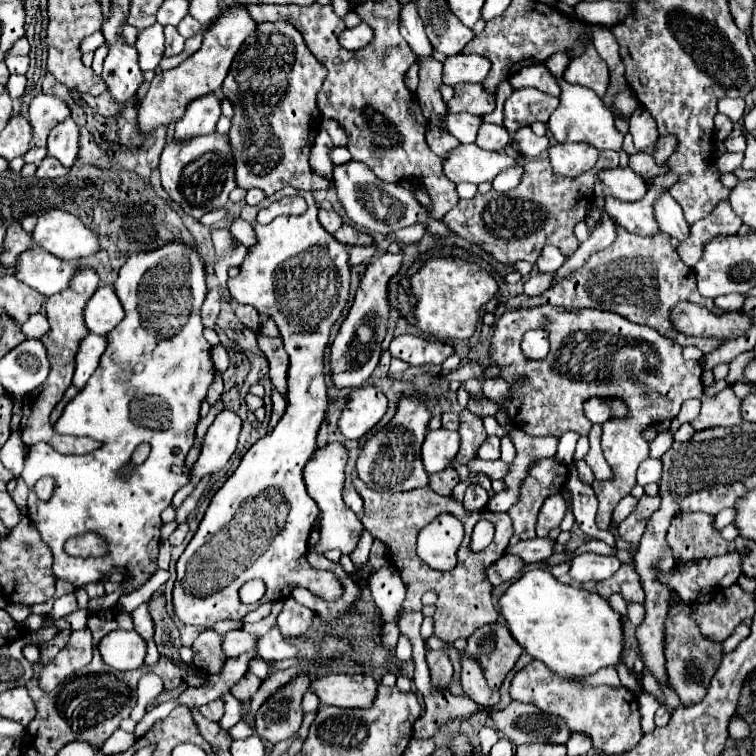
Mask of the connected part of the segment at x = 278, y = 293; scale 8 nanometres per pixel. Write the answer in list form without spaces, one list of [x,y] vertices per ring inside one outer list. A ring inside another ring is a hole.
[[[282,188],[280,192],[264,198],[256,206],[244,206],[240,212],[240,218],[252,224],[258,244],[252,248],[240,266],[240,274],[236,278],[228,280],[230,294],[236,298],[238,304],[250,304],[260,314],[268,314],[280,330],[280,336],[284,340],[284,348],[290,356],[290,368],[288,368],[288,394],[286,402],[288,408],[276,428],[260,438],[242,458],[236,472],[224,482],[224,486],[214,494],[194,538],[186,546],[184,554],[176,562],[178,578],[174,582],[172,590],[172,604],[174,614],[182,624],[192,626],[204,626],[212,628],[218,620],[242,620],[250,610],[256,610],[264,602],[278,602],[290,596],[290,592],[298,586],[308,588],[318,598],[324,598],[326,602],[334,602],[342,594],[342,582],[332,574],[332,570],[316,570],[308,564],[306,552],[308,552],[308,536],[320,516],[320,510],[316,502],[308,496],[304,480],[302,480],[302,468],[310,460],[314,448],[316,448],[316,432],[324,420],[326,412],[326,380],[324,380],[324,368],[322,368],[322,354],[328,344],[330,330],[334,322],[338,320],[342,308],[348,300],[348,284],[350,284],[350,264],[348,264],[348,252],[346,246],[336,242],[332,234],[328,234],[320,222],[318,222],[318,206],[310,192],[296,190],[296,188]],[[282,196],[302,196],[308,204],[308,210],[300,216],[280,216],[268,226],[260,226],[256,222],[256,214],[260,208],[270,206],[272,202],[280,200]],[[248,580],[262,580],[266,584],[266,594],[256,604],[244,604],[240,600],[240,588]]]

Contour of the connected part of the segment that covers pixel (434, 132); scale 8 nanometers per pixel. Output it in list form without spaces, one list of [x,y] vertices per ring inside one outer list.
[[[436,126],[428,128],[426,142],[428,142],[428,148],[432,148],[432,152],[438,156],[450,154],[454,150],[454,146],[458,146],[458,140],[452,134],[446,134],[446,132],[438,130]]]

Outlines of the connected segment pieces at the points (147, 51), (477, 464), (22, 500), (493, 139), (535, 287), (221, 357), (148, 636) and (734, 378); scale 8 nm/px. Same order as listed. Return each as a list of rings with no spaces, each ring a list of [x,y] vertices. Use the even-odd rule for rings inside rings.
[[[156,22],[150,28],[142,30],[136,40],[136,50],[142,72],[156,70],[158,62],[164,56],[164,28]]]
[[[472,460],[472,462],[468,462],[468,466],[470,466],[470,470],[488,474],[492,480],[496,480],[496,478],[504,478],[504,476],[508,474],[508,470],[510,470],[510,464],[506,464],[506,462],[502,462],[502,460],[494,460],[494,462]]]
[[[22,476],[17,478],[16,488],[10,493],[10,495],[18,508],[22,508],[27,505],[29,488],[24,482]]]
[[[482,122],[480,124],[480,130],[478,130],[478,138],[476,138],[476,144],[484,150],[494,150],[494,152],[502,152],[504,146],[508,144],[510,136],[508,136],[508,130],[504,126],[496,126],[496,124],[486,124]]]
[[[536,274],[536,276],[532,276],[532,278],[524,284],[524,294],[526,294],[526,296],[538,296],[540,292],[548,290],[552,276],[554,276],[554,274]]]
[[[220,344],[212,348],[212,360],[214,360],[214,366],[218,372],[224,372],[228,368],[228,354]]]
[[[148,602],[140,604],[140,606],[132,612],[132,620],[134,620],[134,630],[136,630],[144,640],[152,640],[154,622],[152,622],[152,616],[148,614]]]
[[[742,352],[738,358],[734,358],[730,362],[730,372],[728,372],[728,384],[736,384],[736,382],[744,382],[744,366],[748,366],[748,362],[752,362],[754,354],[752,352]]]

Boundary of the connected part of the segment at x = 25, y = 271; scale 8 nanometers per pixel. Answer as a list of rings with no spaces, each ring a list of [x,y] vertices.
[[[34,248],[20,254],[16,278],[38,290],[42,296],[54,296],[72,284],[78,272],[76,262],[64,262],[46,250]]]

